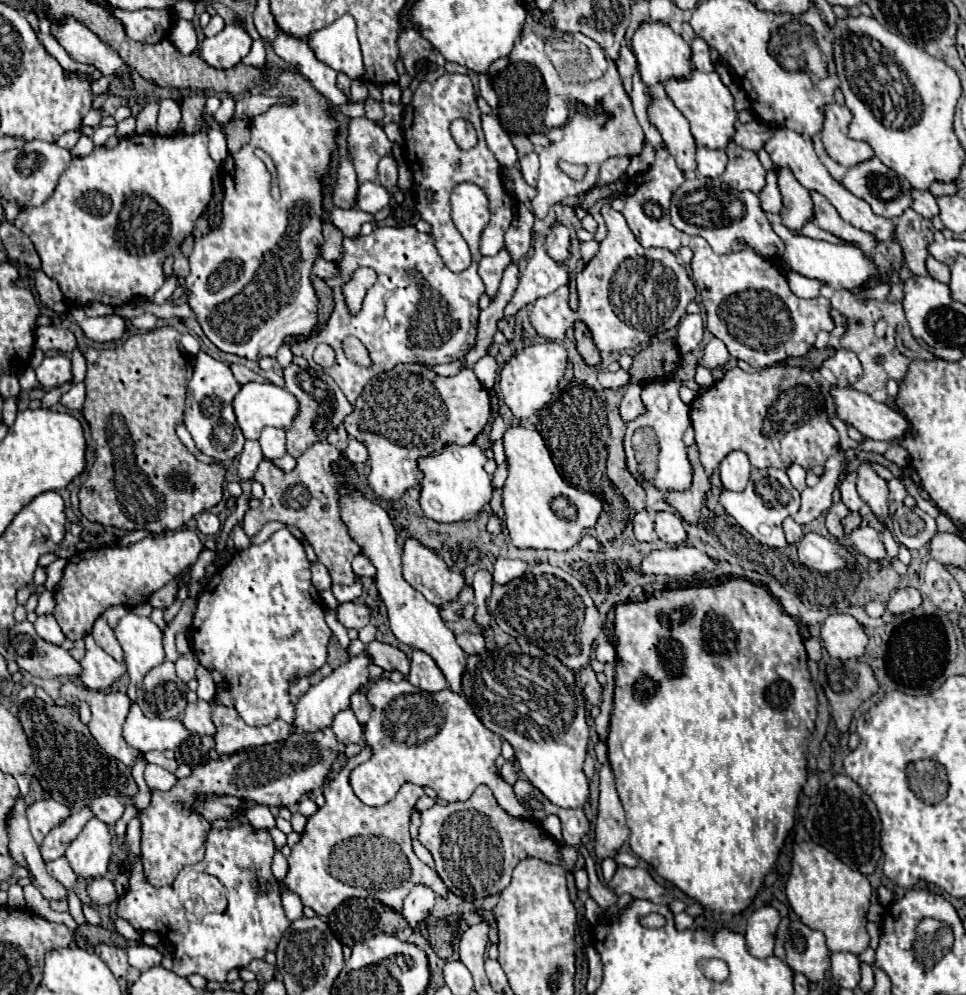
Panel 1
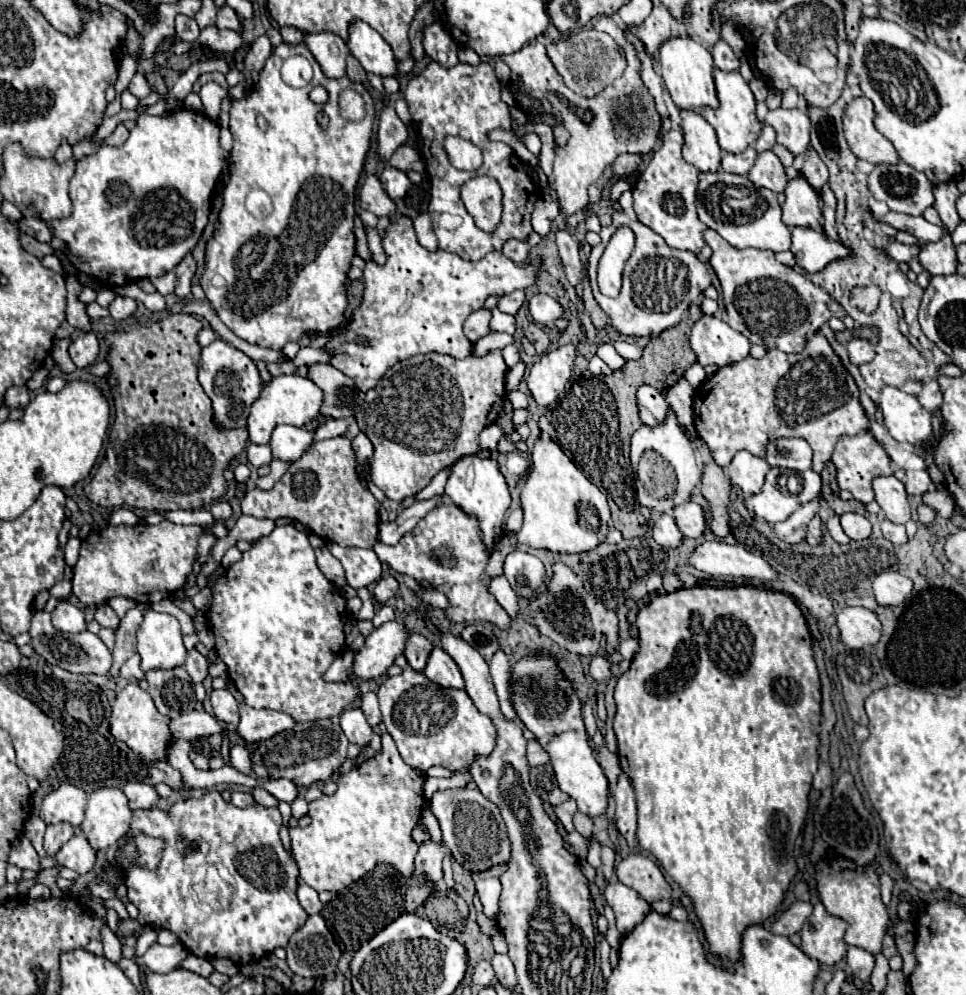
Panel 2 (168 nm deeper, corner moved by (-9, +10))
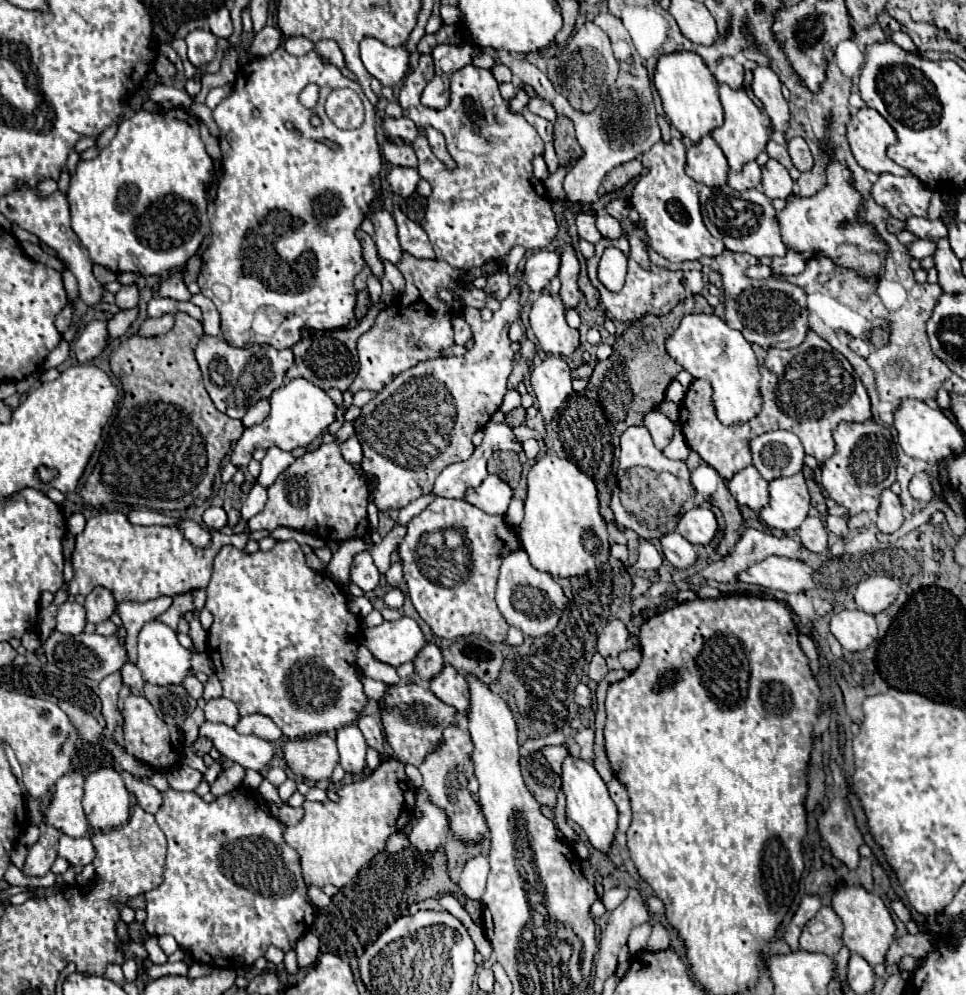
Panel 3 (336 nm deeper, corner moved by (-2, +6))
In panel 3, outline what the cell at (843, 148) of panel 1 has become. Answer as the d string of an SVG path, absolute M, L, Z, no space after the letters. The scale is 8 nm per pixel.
M864 106L858 112L854 112L850 122L846 124L846 138L856 162L864 170L874 174L908 174L906 168L898 166L886 156L886 148L896 142L896 132L876 110Z

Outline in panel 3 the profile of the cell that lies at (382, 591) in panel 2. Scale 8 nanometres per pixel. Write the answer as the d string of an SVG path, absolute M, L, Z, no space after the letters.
M394 562L394 564L388 568L388 572L384 574L384 578L386 578L386 584L388 584L390 588L402 586L402 584L404 584L404 578L402 578L402 564L400 564L400 562Z

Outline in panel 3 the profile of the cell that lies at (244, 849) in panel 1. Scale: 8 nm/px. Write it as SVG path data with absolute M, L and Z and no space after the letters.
M244 788L224 794L210 804L194 792L166 790L162 798L164 802L156 812L156 822L168 840L168 854L162 884L144 894L148 914L144 920L146 932L152 936L170 934L196 962L230 970L252 966L264 956L270 944L282 952L292 950L296 940L310 930L314 906L306 898L298 854L282 838L284 826Z

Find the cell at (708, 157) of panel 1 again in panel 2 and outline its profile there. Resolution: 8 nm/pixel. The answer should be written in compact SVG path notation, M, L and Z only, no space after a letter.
M747 148L741 156L729 156L729 152L723 152L723 160L721 160L721 168L725 172L731 172L731 174L741 174L741 176L747 176L749 170L753 168L757 160L757 150L755 148Z

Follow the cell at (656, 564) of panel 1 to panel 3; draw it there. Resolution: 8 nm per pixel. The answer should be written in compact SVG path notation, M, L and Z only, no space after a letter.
M768 556L736 576L740 582L782 592L804 592L814 586L812 568L800 560Z

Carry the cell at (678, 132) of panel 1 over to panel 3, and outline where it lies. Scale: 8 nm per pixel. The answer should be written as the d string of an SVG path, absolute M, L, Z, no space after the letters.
M710 134L686 148L686 174L706 186L722 186L726 182L728 164Z

